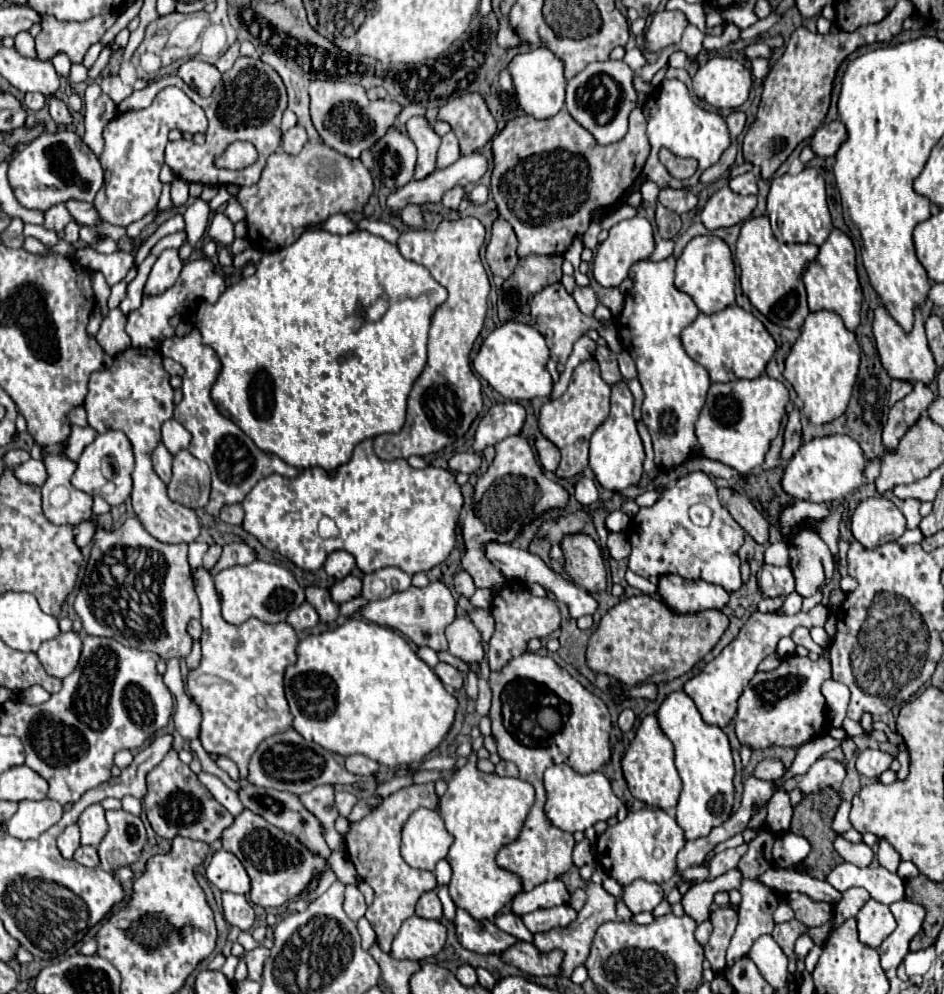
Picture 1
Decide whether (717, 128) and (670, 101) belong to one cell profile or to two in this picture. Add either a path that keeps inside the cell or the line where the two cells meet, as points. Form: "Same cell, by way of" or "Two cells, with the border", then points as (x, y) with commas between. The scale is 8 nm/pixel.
Same cell, by way of (696, 111)

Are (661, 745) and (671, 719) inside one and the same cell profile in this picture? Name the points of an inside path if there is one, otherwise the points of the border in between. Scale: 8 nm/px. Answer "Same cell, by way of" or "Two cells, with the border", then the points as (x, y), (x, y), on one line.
Two cells, with the border (656, 715), (663, 734), (671, 740), (674, 746), (674, 763), (682, 780), (681, 795), (674, 810)

